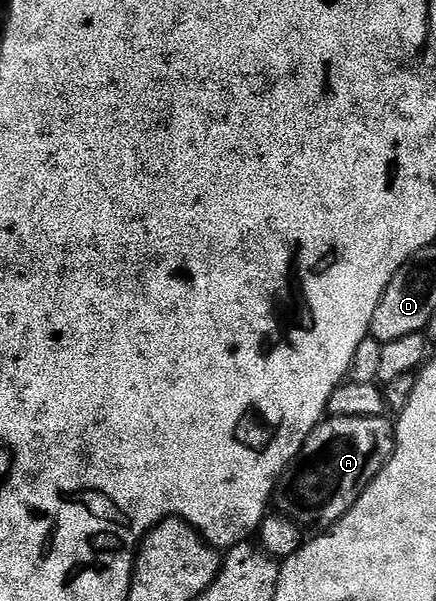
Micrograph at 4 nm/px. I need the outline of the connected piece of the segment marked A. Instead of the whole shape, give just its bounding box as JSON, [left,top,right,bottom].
[275,416,397,530]

